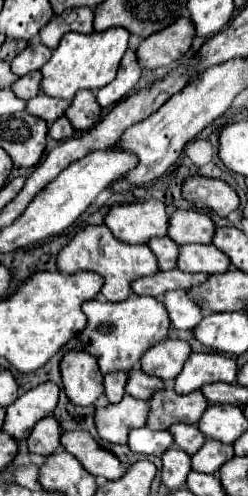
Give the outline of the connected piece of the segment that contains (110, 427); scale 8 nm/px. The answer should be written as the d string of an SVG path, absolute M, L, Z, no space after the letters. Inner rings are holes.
M125 394L119 404L97 408L95 426L103 440L113 444L127 444L129 432L145 426L147 414L149 414L149 404L145 400L137 400Z

